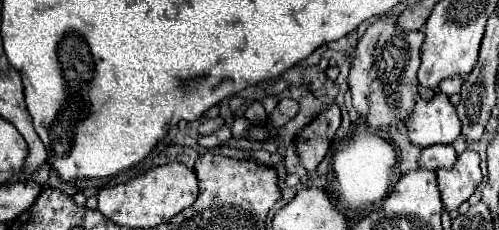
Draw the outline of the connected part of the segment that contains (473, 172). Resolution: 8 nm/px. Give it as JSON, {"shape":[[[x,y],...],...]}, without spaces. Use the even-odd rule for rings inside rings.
{"shape":[[[466,150],[458,154],[456,164],[446,170],[436,170],[438,188],[442,194],[442,204],[446,210],[456,210],[462,202],[466,202],[482,182],[480,172],[480,156],[474,150]]]}

